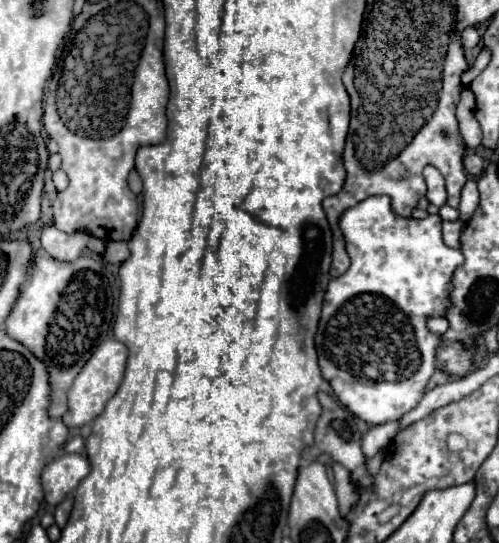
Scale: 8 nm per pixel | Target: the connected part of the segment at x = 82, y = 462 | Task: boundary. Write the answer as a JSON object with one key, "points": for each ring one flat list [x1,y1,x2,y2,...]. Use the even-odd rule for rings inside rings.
{"points":[[63,454,49,462,43,472,45,500,57,506,65,500,65,494,77,488,77,484,89,474,89,460,81,454]]}

